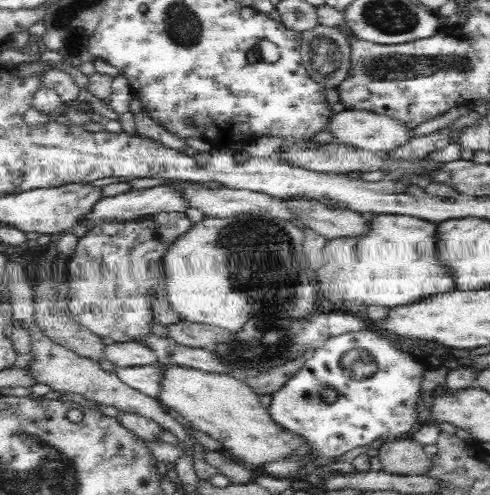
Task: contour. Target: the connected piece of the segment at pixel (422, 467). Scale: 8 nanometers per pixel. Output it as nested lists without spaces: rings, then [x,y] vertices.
[[[414,436],[383,443],[377,449],[381,470],[402,476],[428,473],[430,459],[422,447],[422,444],[418,443]]]

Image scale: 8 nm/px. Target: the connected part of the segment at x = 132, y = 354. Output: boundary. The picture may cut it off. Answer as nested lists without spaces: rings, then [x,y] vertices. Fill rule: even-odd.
[[[137,341],[115,342],[103,346],[103,358],[120,368],[155,364],[157,356]]]

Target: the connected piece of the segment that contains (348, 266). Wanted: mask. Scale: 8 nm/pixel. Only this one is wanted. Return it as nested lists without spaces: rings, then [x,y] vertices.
[[[392,214],[366,216],[368,225],[364,234],[325,242],[324,265],[312,270],[320,296],[346,307],[348,304],[366,307],[378,304],[394,309],[457,289],[450,267],[442,265],[436,255],[437,224]]]

